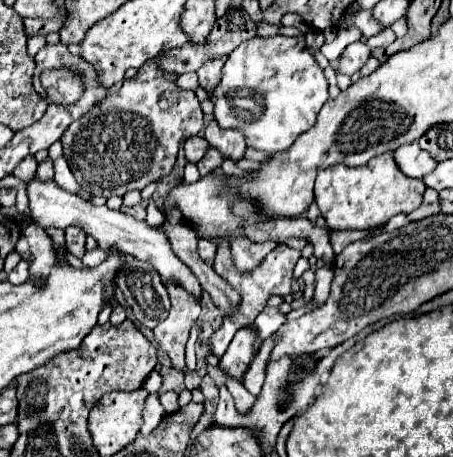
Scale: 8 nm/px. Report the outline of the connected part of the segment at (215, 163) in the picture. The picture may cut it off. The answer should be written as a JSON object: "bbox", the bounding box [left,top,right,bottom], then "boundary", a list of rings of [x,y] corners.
{"bbox":[198,148,224,176],"boundary":[[[210,148],[210,150],[206,152],[206,156],[198,162],[198,170],[200,170],[202,176],[206,176],[206,174],[214,172],[216,168],[220,168],[222,162],[224,162],[224,156],[222,156],[216,148]]]}

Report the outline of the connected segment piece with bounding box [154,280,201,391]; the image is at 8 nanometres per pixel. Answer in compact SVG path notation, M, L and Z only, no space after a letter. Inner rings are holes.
M170 280L170 284L164 282L164 286L168 290L172 308L168 318L154 328L154 338L170 356L172 366L178 370L184 370L185 386L192 391L200 388L201 378L195 371L189 371L184 364L184 348L190 336L190 330L198 320L198 300L194 300L194 296L190 296L190 292L186 292L184 288L178 288L174 280Z

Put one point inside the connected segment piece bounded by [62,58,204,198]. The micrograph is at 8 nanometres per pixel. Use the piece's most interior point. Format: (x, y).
(131, 139)

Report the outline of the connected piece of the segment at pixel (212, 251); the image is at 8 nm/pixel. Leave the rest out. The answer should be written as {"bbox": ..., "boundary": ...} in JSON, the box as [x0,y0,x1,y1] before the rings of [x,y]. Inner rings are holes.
{"bbox":[198,238,216,264],"boundary":[[[200,238],[198,242],[198,254],[202,256],[202,260],[206,264],[212,264],[214,262],[214,256],[216,256],[216,244],[208,238]]]}

